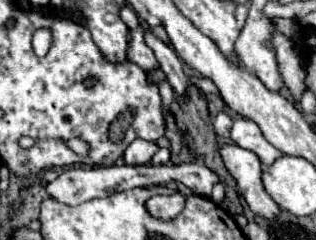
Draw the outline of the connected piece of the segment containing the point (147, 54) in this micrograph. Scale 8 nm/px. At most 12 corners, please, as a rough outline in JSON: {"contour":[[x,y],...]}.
{"contour":[[145,28],[129,30],[129,60],[151,72],[157,68],[145,44]]}

